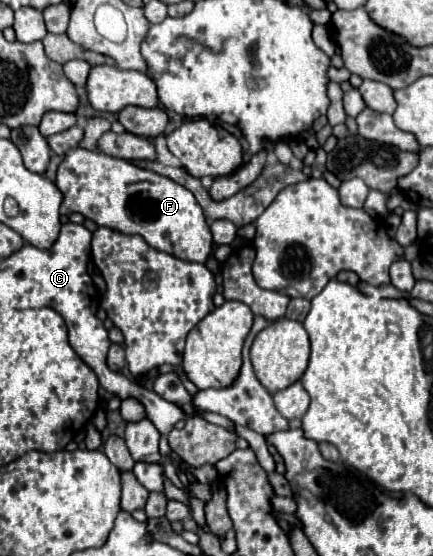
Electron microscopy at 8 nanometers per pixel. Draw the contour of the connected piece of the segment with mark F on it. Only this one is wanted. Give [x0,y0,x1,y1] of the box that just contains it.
[55,148,213,264]

